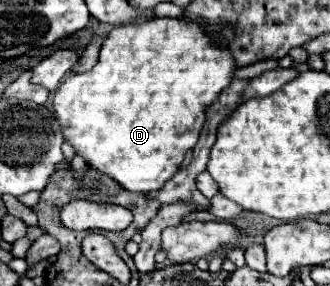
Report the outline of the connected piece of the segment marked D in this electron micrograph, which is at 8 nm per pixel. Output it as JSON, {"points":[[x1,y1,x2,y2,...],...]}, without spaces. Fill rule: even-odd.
{"points":[[171,17,135,21,111,29,103,41,99,61,89,73,67,75,53,97,53,109,65,141,71,143,89,167,127,191,149,193,161,189,181,169,185,153,199,139,207,107,231,85,235,69,229,51,213,45,197,23]]}

